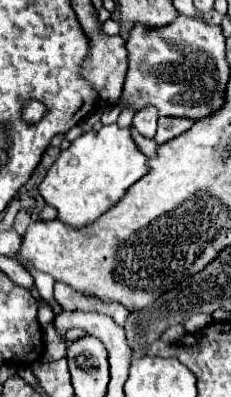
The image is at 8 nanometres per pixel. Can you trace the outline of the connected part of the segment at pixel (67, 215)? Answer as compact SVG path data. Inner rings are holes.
M108 124L100 130L84 132L70 144L68 150L62 150L42 180L40 194L46 204L58 210L58 218L62 222L82 228L114 206L124 196L124 192L146 174L148 156L144 156L136 146L130 128Z

